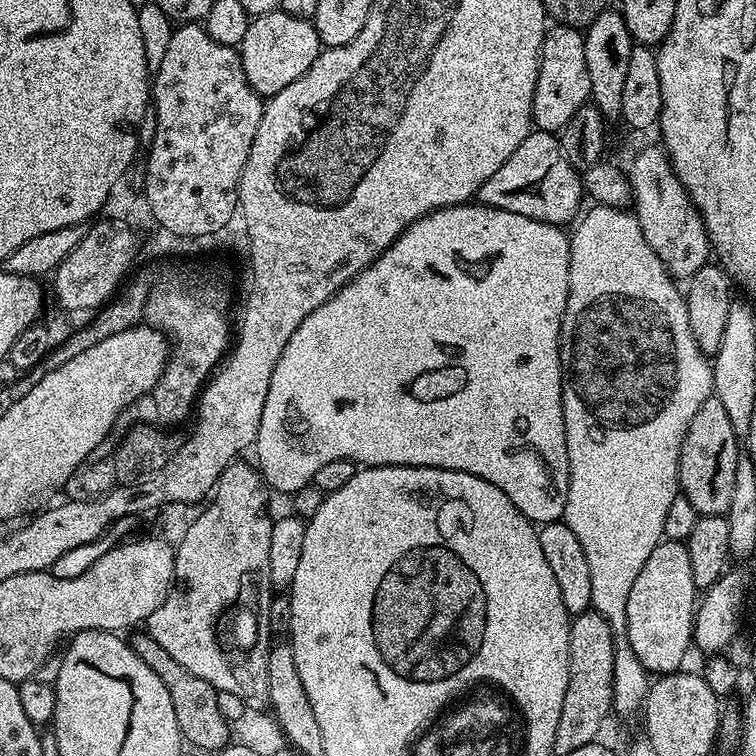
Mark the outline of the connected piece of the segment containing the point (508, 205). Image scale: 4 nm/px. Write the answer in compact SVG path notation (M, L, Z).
M533 130L518 150L514 150L514 154L510 154L510 158L506 158L506 162L502 162L486 182L482 182L475 199L491 208L510 210L543 224L564 226L567 220L577 219L581 211L580 199L583 201L586 196L581 173L578 168L576 172L575 167L577 165L569 159L553 133Z

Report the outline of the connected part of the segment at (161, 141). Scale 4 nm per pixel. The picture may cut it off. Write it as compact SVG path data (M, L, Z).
M184 22L179 25L173 31L172 37L170 38L169 45L166 49L166 54L163 55L161 68L154 73L154 83L150 88L150 96L154 101L154 112L156 108L156 133L152 136L152 145L148 148L148 158L146 157L145 163L145 188L144 194L146 196L146 200L150 204L150 210L152 211L152 219L163 231L172 233L174 235L202 235L202 234L210 234L212 231L216 231L221 229L226 222L229 221L230 214L238 207L238 193L240 191L240 175L242 174L242 166L246 166L246 158L250 154L250 146L254 142L254 134L258 134L258 122L262 122L262 114L264 113L265 101L261 96L258 95L255 90L250 86L250 82L246 82L246 76L244 71L242 70L242 62L240 61L240 54L236 48L231 48L230 46L226 46L222 42L214 42L214 38L210 38L210 34L205 30L203 26L196 22Z

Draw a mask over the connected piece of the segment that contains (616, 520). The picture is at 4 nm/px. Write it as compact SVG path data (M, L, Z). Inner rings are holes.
M592 206L579 217L576 229L571 229L568 246L568 301L560 327L560 369L562 370L562 406L564 407L564 425L566 426L566 450L568 451L568 497L562 517L563 523L574 530L574 538L586 554L590 566L590 594L592 608L606 618L613 633L626 633L626 598L630 598L630 586L638 578L638 570L654 554L654 550L665 539L666 516L672 514L670 504L678 495L680 486L680 447L684 441L684 432L690 426L698 406L713 395L712 366L709 357L701 354L700 347L690 334L690 322L686 318L684 292L677 281L662 266L658 254L650 250L650 242L642 234L635 215L624 208L606 208Z

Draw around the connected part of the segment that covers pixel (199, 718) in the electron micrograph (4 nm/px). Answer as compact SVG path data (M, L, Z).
M140 630L136 634L130 640L132 649L136 651L138 658L142 658L142 662L146 662L146 666L150 666L150 670L154 670L154 674L158 674L158 678L162 678L162 686L170 690L170 702L174 702L174 718L178 718L181 737L187 743L189 740L196 748L205 748L212 754L219 753L229 743L230 721L222 714L220 696L216 689L210 686L210 682L202 682L202 678L190 674L186 666L178 666L178 662L174 662L174 658L170 658L170 654L166 654L166 650L162 650L162 646L158 646L158 642L154 642L147 631Z

